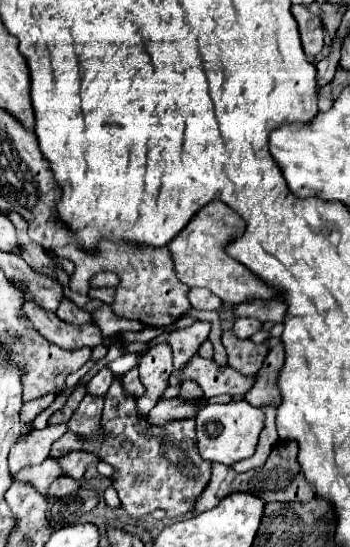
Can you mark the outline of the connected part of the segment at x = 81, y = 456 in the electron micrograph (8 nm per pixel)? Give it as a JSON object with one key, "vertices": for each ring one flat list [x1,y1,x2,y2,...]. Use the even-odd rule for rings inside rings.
{"vertices":[[71,451,71,453,63,455,63,457,59,457,59,463,65,469,65,475,69,475,69,477,73,477,77,481,83,479,85,469,89,465,97,463,97,461,99,459,95,455,91,455,91,453,87,453,87,451]]}

